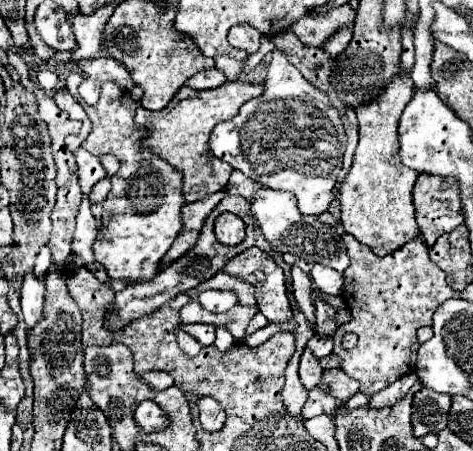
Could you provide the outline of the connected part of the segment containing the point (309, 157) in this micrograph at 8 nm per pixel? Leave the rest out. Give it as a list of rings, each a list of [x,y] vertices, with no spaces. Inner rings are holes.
[[[275,49],[263,97],[247,101],[231,123],[219,123],[211,133],[209,149],[215,157],[233,165],[233,169],[241,169],[249,179],[269,189],[293,193],[303,215],[319,217],[329,211],[337,185],[337,147],[341,147],[341,153],[345,147],[337,139],[337,131],[345,131],[345,127],[327,93],[311,85]]]

